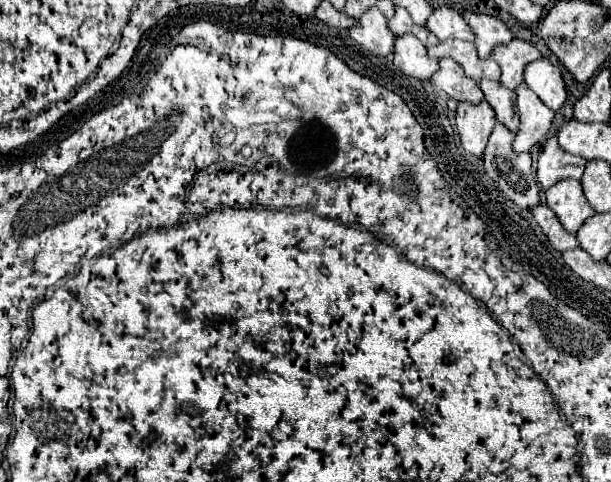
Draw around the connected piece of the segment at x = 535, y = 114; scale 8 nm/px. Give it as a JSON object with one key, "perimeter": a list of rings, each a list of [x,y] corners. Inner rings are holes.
{"perimeter":[[[523,84],[515,90],[517,94],[517,108],[521,116],[521,126],[513,142],[515,152],[529,152],[535,144],[545,140],[551,130],[551,122],[555,112],[549,110],[533,90]]]}

